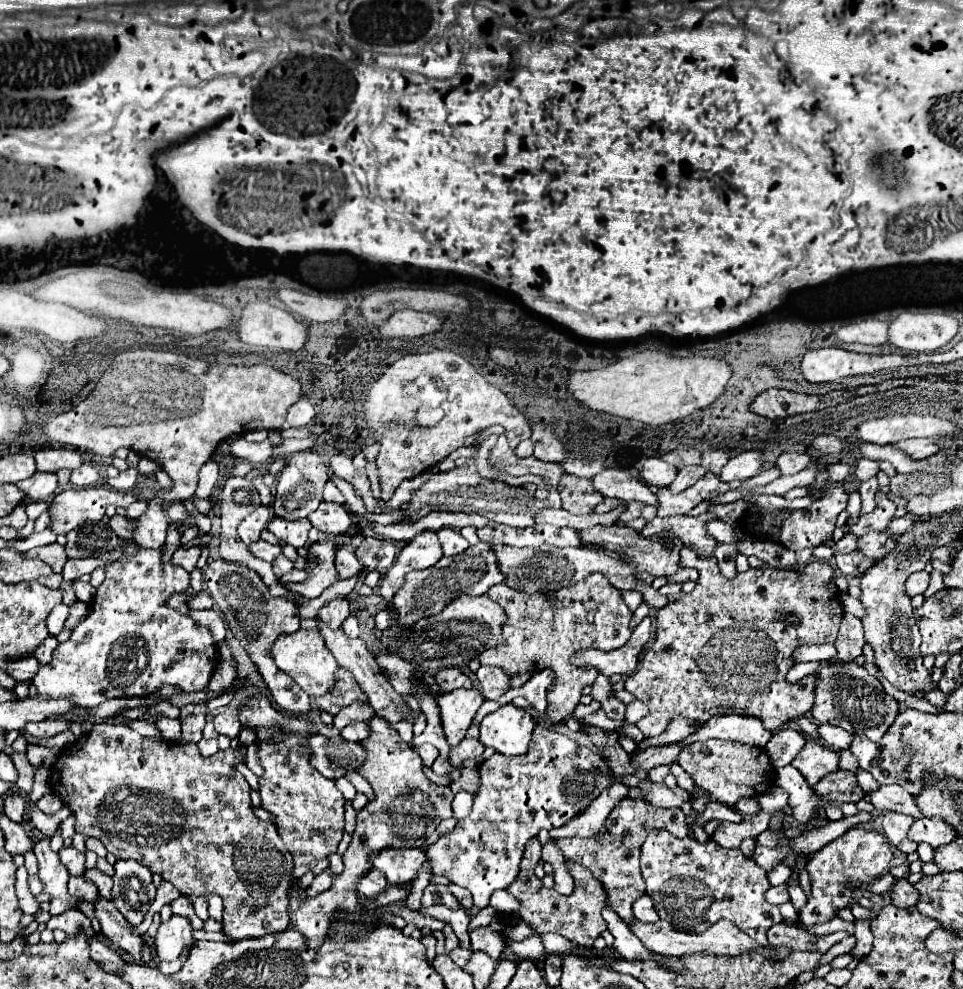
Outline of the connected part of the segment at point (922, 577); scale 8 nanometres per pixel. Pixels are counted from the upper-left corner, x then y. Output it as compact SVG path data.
M921 570L921 572L915 572L907 578L905 582L905 588L907 588L907 594L909 596L915 596L915 594L923 594L929 586L929 572Z

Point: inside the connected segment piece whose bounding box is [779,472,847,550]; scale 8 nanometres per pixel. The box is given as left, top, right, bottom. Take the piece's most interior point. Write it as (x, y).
(814, 526)

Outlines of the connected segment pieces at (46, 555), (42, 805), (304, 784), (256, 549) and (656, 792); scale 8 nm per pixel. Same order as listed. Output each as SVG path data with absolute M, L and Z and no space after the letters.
M57 542L55 544L49 544L49 546L41 546L41 548L35 548L35 550L29 550L25 554L27 558L39 558L43 560L45 564L49 564L53 570L61 572L65 562L67 562L67 554L65 554L65 548L59 546Z
M50 792L43 796L38 802L38 808L47 815L53 815L63 807L62 800L56 796L54 792Z
M255 692L243 698L243 706L237 708L237 718L243 728L253 730L257 736L257 754L265 770L259 778L261 808L273 814L273 824L293 856L293 878L301 878L305 872L325 872L329 868L329 854L337 852L343 836L345 798L335 782L317 774L309 762L309 746L305 746L305 738L313 734L311 720L293 718L293 714L275 708L265 692Z
M263 540L249 544L249 550L251 550L251 552L253 552L257 558L261 558L261 560L267 560L267 562L273 562L273 558L281 554L281 548L279 548L279 546L267 544L267 542L263 542Z
M649 778L641 780L637 784L637 788L641 790L645 802L649 802L653 806L659 806L659 808L679 808L681 804L685 804L685 802L689 802L693 798L691 792L687 792L687 790L683 790L679 786L669 788L665 784L657 784L657 782L649 780Z

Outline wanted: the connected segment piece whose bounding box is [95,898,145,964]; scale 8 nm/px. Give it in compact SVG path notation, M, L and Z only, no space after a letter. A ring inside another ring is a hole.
M99 898L95 904L95 916L101 922L101 932L105 934L105 938L119 950L125 950L139 964L145 938L133 930L133 926L111 904L111 900Z

